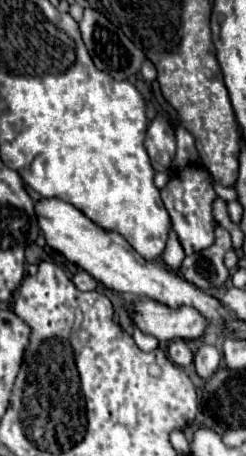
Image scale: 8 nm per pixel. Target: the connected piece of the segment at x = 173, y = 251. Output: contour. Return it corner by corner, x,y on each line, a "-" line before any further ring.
170,229
168,241
166,241
166,249
164,249
164,253
162,253
162,261
164,261
170,269
178,271
182,259
184,259
184,249
182,249
182,245
180,245
178,235
174,233
174,229

